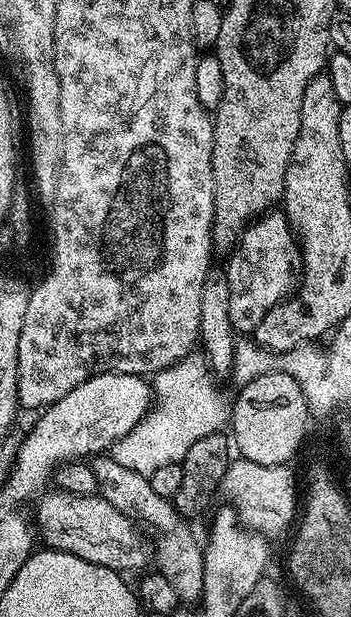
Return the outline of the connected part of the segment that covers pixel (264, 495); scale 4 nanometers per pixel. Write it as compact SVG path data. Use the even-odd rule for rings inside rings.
M239 457L231 461L220 487L221 493L230 494L229 505L238 513L238 520L255 534L278 534L286 525L293 523L300 506L299 495L294 495L294 474L289 465L265 466Z

